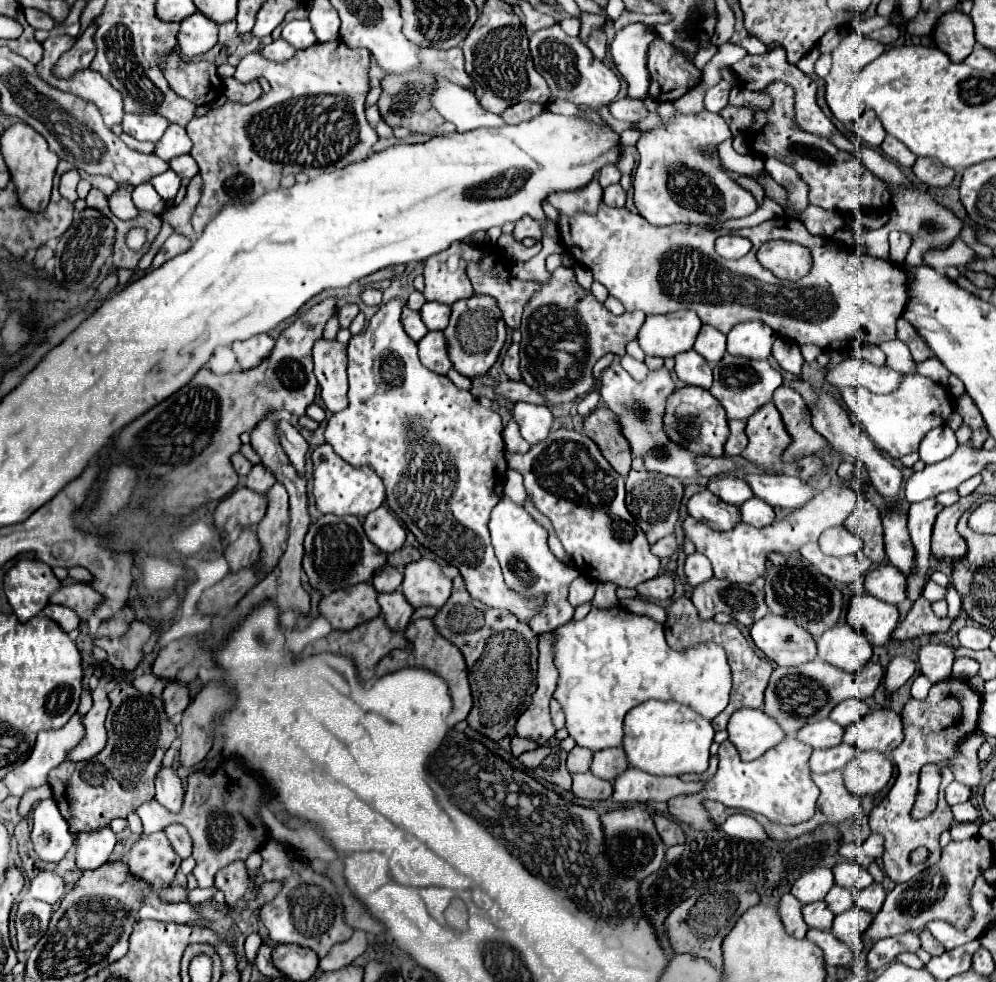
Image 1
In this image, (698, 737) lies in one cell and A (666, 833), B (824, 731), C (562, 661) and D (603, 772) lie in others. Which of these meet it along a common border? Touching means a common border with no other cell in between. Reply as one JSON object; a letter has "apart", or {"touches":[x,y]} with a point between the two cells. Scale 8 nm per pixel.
{"A":"apart","B":"apart","C":{"touches":[665,701]},"D":{"touches":[625,756]}}

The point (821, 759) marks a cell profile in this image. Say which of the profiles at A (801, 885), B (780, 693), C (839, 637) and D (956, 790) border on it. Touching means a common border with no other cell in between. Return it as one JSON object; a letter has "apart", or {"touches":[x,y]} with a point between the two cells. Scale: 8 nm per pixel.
{"A":"apart","B":"apart","C":"apart","D":"apart"}

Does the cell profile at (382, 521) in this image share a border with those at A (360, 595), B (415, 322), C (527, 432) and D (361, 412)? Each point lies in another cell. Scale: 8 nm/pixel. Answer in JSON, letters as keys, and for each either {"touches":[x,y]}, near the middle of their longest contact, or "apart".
{"A":"apart","B":"apart","C":"apart","D":{"touches":[395,515]}}

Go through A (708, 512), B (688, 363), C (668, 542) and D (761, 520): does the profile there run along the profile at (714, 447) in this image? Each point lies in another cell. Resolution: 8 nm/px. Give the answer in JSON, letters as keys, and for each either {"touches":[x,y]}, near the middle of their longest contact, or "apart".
{"A":"apart","B":{"touches":[697,386]},"C":"apart","D":"apart"}

